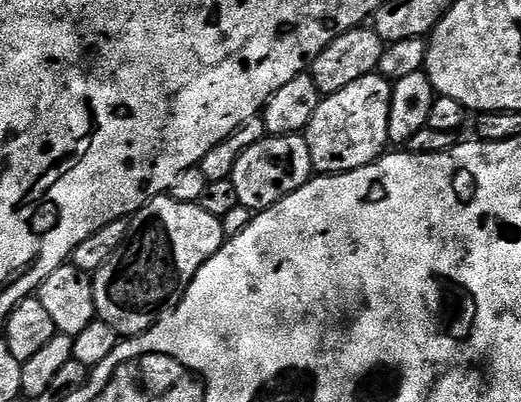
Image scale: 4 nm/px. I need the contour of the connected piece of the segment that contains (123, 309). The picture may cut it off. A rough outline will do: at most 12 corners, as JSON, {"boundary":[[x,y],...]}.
{"boundary":[[152,198],[93,275],[98,318],[143,334],[224,244],[197,202]]}

